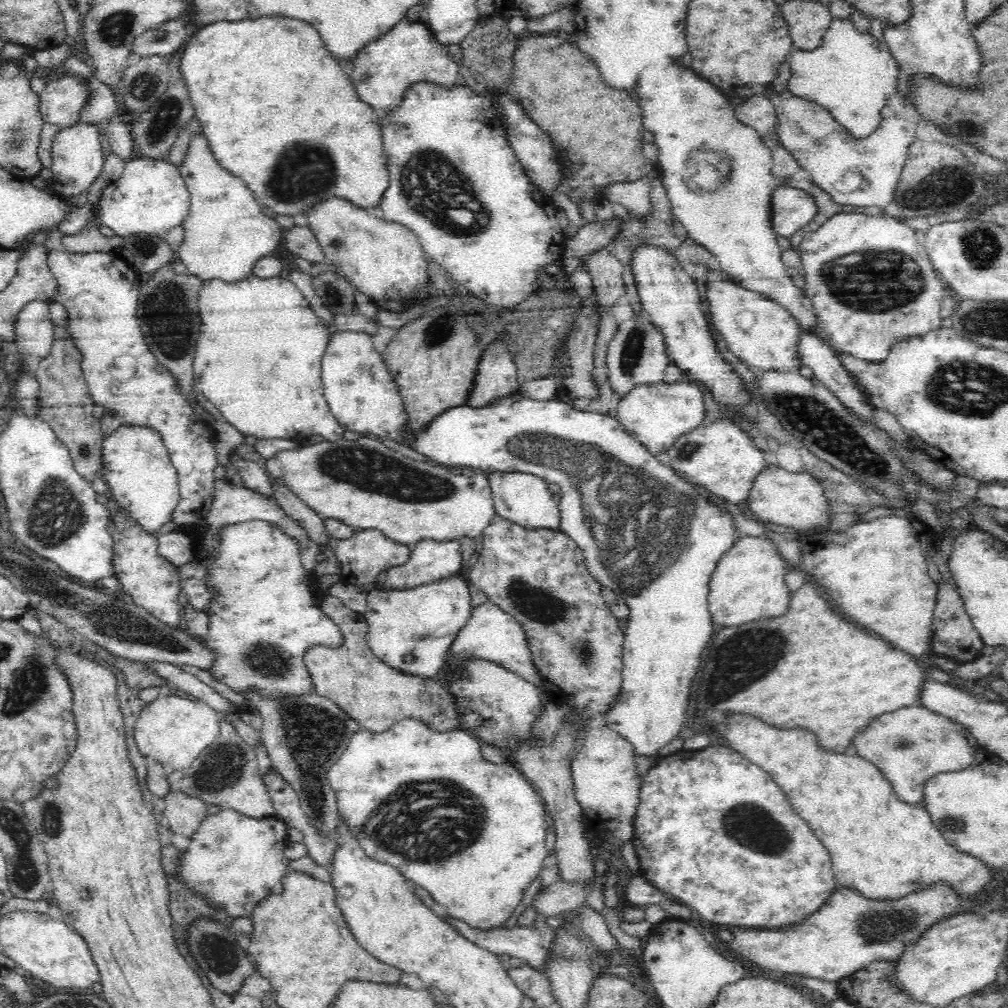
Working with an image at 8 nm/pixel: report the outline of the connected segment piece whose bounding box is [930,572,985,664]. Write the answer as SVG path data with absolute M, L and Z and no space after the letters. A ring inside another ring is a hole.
M946 572L944 579L945 581L938 585L939 591L937 592L932 623L933 643L930 652L935 656L949 656L962 664L972 662L981 656L982 648L985 646L984 641L966 612L958 589Z

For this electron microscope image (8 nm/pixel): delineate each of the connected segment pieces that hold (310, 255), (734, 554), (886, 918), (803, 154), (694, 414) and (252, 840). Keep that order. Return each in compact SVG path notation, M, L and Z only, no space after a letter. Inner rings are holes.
M294 225L286 236L286 248L294 252L298 258L310 261L312 264L326 262L326 257L322 247L318 244L318 239L314 236L312 229L308 226Z
M746 536L739 538L738 542L720 559L709 584L709 609L712 612L714 624L722 626L738 626L752 620L763 618L776 618L788 612L792 590L786 585L786 574L793 568L778 551L776 543L767 536Z
M937 881L924 886L924 890L914 890L900 898L866 898L854 888L836 888L828 900L812 914L802 920L778 929L752 929L748 932L736 932L734 940L724 945L732 954L743 962L754 962L760 968L774 972L791 972L792 974L820 978L826 982L838 982L848 974L868 966L870 962L880 960L896 961L905 948L920 942L927 930L952 914L958 914L962 906L966 906L968 896L962 896L948 881Z
M772 92L771 96L781 145L793 154L801 168L810 171L811 181L826 190L835 203L886 208L894 202L894 190L908 160L910 145L917 139L916 120L906 120L886 105L880 112L882 120L876 130L866 138L856 138L820 104L792 93ZM852 168L859 172L860 188L856 192L838 190L836 184Z
M687 378L672 384L664 380L656 384L636 384L631 392L620 398L616 418L656 455L667 451L677 438L698 428L703 424L706 415L704 389L696 381Z
M222 809L216 816L208 815L208 818L202 822L200 828L195 832L195 835L191 838L188 850L183 854L182 860L180 861L179 873L180 877L184 879L186 885L190 889L194 889L196 893L201 894L208 902L214 904L218 908L225 908L226 914L230 916L251 916L256 908L256 904L264 898L266 895L280 894L283 890L282 881L284 876L288 874L290 859L284 855L284 848L289 845L288 838L288 826L277 816L267 817L264 819L256 819L248 817L240 812L233 809Z

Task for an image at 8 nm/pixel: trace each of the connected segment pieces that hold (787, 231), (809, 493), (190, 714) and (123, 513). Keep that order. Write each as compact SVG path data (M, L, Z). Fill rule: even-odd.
M778 186L773 192L772 226L780 236L790 239L798 230L807 229L817 212L814 197L801 188Z
M775 463L760 471L747 502L758 521L794 528L800 537L814 534L816 530L826 530L831 522L832 506L825 495L822 481L809 472L788 472Z
M170 695L158 697L142 709L133 733L140 753L148 760L164 765L169 771L185 770L220 738L221 721L221 713L206 701Z
M123 508L118 509L114 516L111 516L110 527L112 531L112 539L114 541L112 556L113 571L121 582L123 596L134 602L136 605L144 608L144 610L148 611L152 616L159 618L162 622L165 622L174 628L181 627L182 606L178 602L181 592L179 586L179 567L172 564L169 560L166 560L163 556L160 556L158 550L160 546L160 537L158 536L159 530L156 530L154 534L146 532L144 528L130 516L130 513Z

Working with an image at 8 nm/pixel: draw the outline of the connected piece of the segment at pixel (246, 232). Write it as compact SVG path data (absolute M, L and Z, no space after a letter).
M193 132L190 136L188 149L178 166L185 185L191 194L188 216L184 219L185 237L177 256L188 267L188 274L202 281L222 279L226 282L236 282L252 274L256 262L270 255L282 240L282 230L276 219L269 218L262 211L262 205L256 200L254 193L239 177L222 168L213 155L208 140L203 132Z

